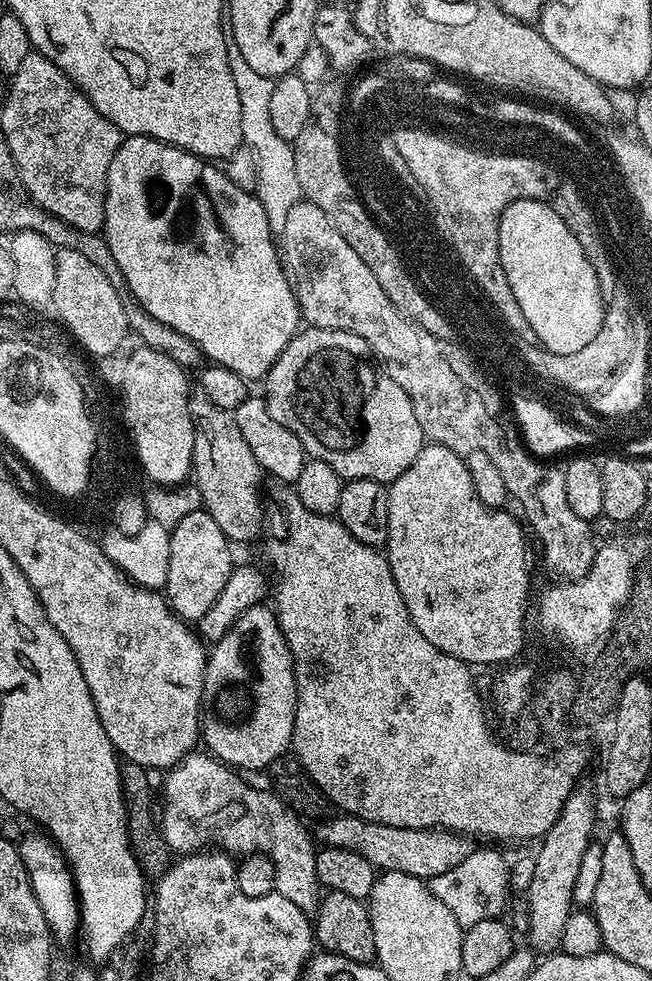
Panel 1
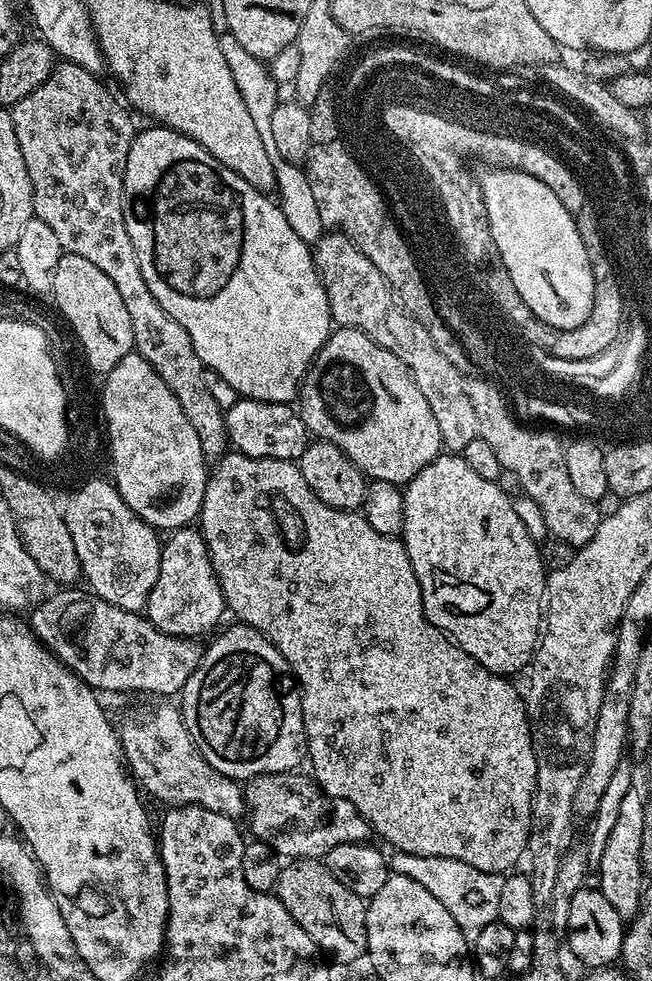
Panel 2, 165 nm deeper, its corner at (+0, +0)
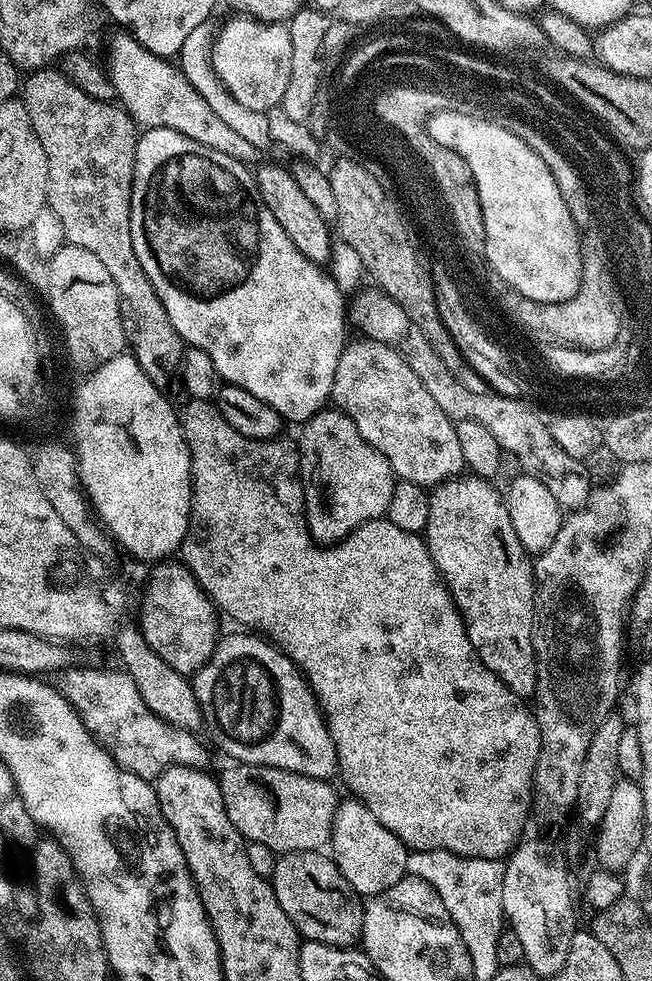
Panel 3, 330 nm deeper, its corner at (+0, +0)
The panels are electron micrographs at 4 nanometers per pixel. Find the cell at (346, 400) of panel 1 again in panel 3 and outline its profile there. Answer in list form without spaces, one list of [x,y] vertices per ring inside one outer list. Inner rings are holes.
[[[356,338],[353,342],[345,343],[342,358],[338,358],[338,370],[334,370],[334,386],[330,397],[331,403],[339,411],[344,412],[358,426],[358,434],[378,450],[390,462],[392,471],[402,480],[415,484],[435,486],[453,479],[465,471],[462,449],[458,443],[458,434],[453,420],[448,417],[434,402],[434,398],[422,386],[422,381],[406,362],[390,346],[377,340]]]

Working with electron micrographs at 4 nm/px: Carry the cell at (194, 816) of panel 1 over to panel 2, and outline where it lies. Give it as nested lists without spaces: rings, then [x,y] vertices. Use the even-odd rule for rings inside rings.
[[[175,703],[157,704],[160,704],[157,708],[144,708],[141,712],[130,713],[118,724],[120,748],[124,752],[124,762],[133,781],[145,793],[148,791],[154,799],[161,800],[164,806],[197,804],[223,816],[243,817],[243,787],[226,774],[214,770],[214,766],[202,758]]]

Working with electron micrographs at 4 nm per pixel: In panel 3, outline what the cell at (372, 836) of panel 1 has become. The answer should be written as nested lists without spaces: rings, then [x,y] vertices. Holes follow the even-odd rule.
[[[232,762],[227,766],[218,776],[222,802],[245,841],[262,842],[278,854],[314,852],[331,841],[338,799],[329,781],[261,764]]]

